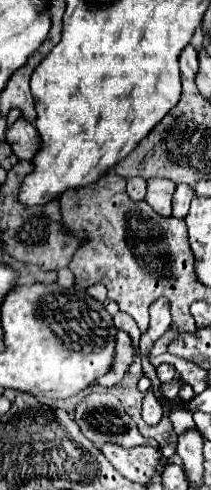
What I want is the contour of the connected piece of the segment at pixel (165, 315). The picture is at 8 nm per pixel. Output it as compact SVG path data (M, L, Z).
M160 298L160 300L156 300L156 302L150 306L150 328L148 328L148 332L146 332L146 334L142 334L142 338L140 338L142 366L144 366L146 376L148 376L148 374L152 376L154 394L156 394L158 398L162 398L162 394L158 392L160 382L156 380L156 376L154 376L154 368L152 368L152 364L148 362L146 354L148 354L148 350L154 346L154 340L158 340L158 338L160 338L160 336L168 330L168 326L170 326L170 310L168 310L168 302L166 302L164 298Z

